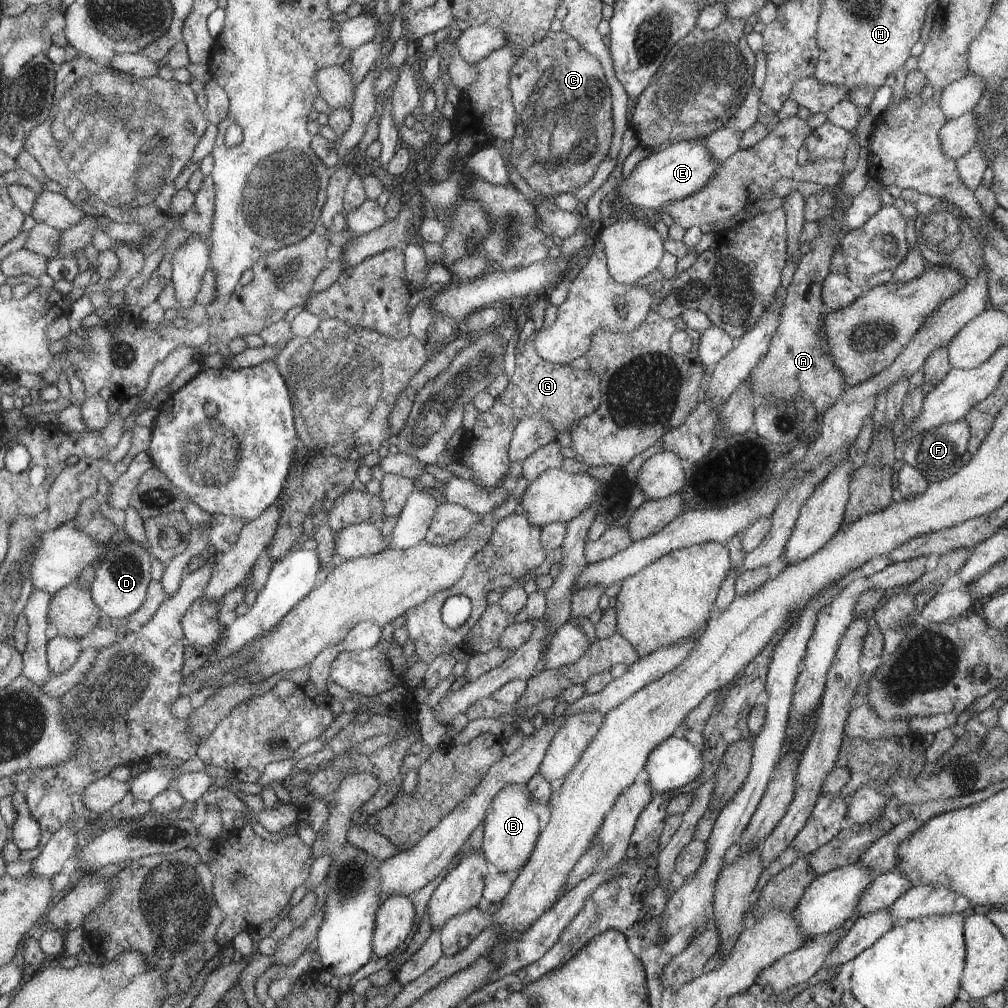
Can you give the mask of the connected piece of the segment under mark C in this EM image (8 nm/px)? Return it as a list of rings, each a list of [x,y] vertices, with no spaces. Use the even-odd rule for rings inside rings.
[[[552,31],[542,39],[539,43],[533,44],[522,51],[521,58],[511,68],[511,93],[512,100],[515,105],[515,135],[511,138],[512,151],[511,151],[511,163],[516,167],[516,170],[522,175],[522,178],[538,193],[543,196],[547,196],[548,199],[554,199],[560,194],[566,194],[567,192],[575,193],[580,190],[585,184],[588,184],[592,180],[592,176],[596,174],[596,168],[598,164],[604,160],[604,156],[609,154],[608,148],[610,148],[610,142],[612,142],[612,134],[614,134],[614,124],[612,124],[612,104],[610,104],[610,90],[606,86],[606,79],[604,78],[605,70],[600,60],[596,56],[592,56],[591,53],[584,49],[579,41],[572,35],[564,32]]]

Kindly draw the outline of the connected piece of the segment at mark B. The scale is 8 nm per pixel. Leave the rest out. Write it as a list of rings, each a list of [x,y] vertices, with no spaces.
[[[512,785],[502,788],[487,808],[483,825],[481,852],[500,872],[510,872],[528,862],[538,836],[538,816],[528,792],[514,790]]]

